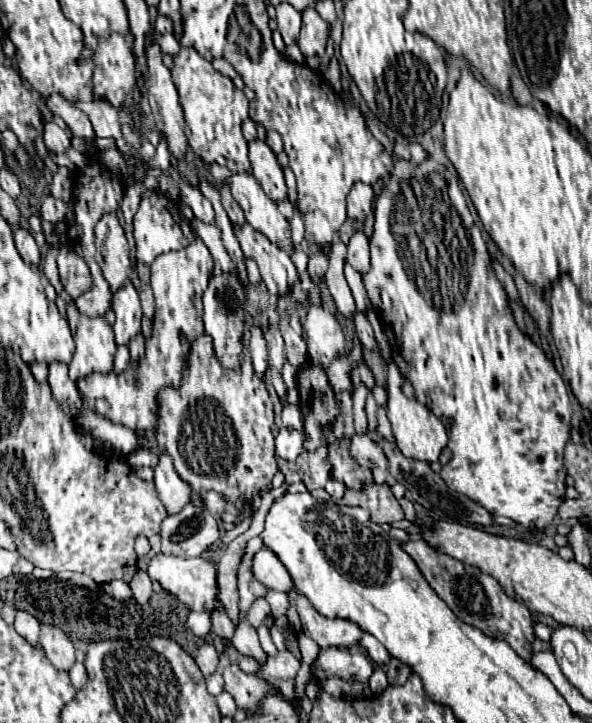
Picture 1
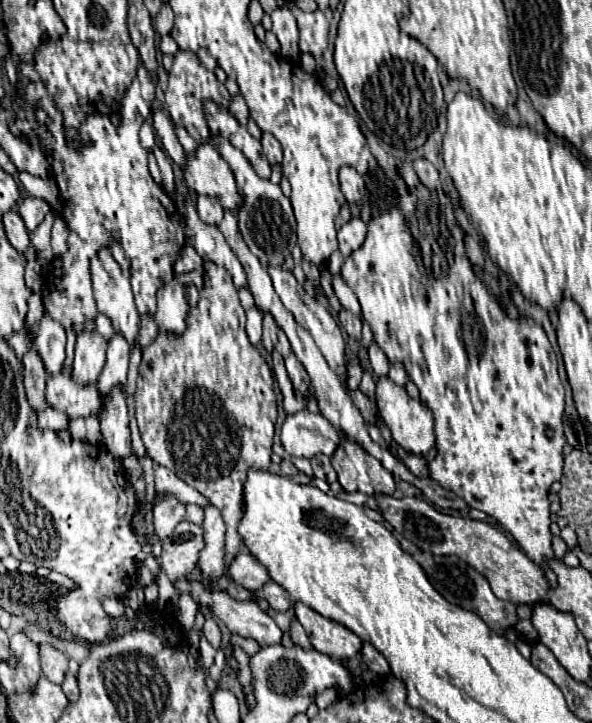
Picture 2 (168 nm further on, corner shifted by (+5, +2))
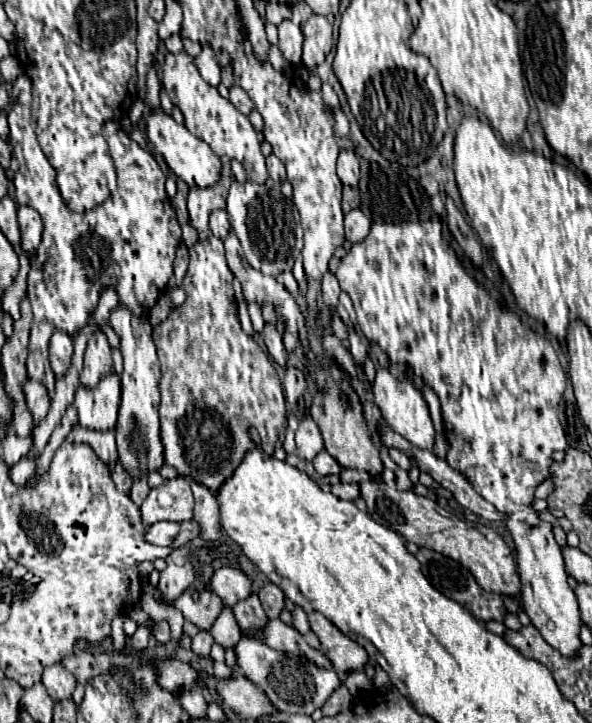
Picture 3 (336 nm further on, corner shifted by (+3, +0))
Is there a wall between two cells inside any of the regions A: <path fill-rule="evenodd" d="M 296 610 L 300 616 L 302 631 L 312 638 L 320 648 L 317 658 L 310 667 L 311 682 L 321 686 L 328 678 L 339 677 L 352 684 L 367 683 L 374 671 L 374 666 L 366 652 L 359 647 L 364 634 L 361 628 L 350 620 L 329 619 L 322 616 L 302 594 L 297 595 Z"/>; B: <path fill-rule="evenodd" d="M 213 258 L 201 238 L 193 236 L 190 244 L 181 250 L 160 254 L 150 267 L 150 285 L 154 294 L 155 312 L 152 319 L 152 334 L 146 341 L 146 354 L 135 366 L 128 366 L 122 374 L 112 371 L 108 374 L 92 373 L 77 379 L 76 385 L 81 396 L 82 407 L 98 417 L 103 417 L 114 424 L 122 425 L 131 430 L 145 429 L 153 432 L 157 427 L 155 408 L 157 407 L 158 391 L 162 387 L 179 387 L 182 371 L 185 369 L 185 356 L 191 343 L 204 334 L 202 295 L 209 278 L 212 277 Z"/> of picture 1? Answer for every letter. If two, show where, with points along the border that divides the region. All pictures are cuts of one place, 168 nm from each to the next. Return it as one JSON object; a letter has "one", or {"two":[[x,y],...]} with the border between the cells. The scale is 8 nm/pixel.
{"A":{"two":[[358,646],[356,645],[351,648],[330,646],[320,649]]},"B":"one"}

